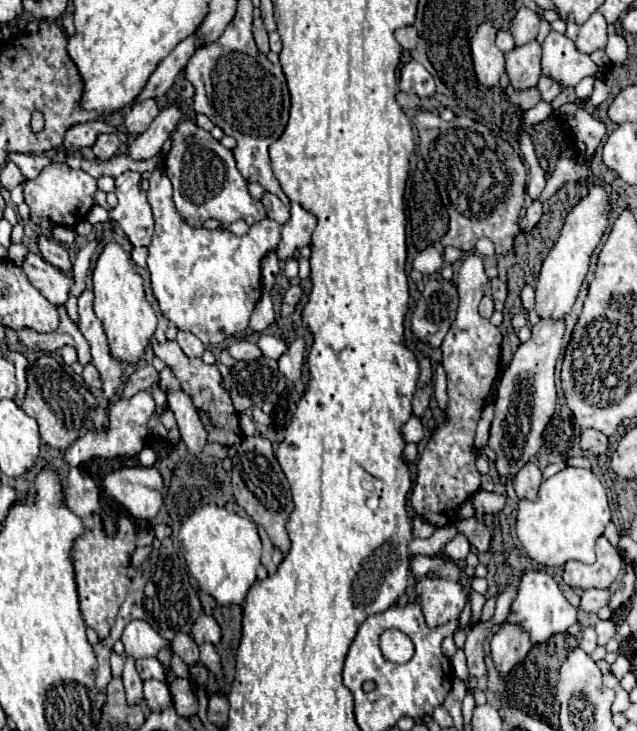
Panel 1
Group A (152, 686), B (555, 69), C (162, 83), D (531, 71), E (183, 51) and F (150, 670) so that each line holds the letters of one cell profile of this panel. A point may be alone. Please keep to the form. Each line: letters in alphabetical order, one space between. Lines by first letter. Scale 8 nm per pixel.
A
B
C E
D
F

